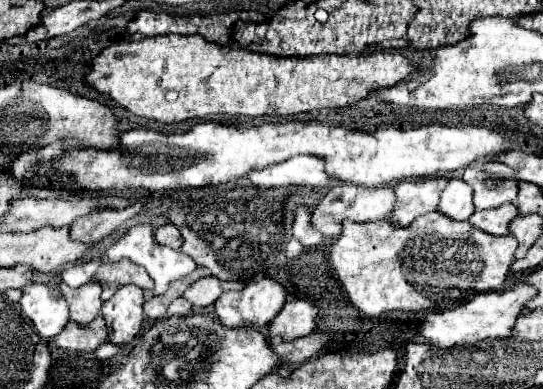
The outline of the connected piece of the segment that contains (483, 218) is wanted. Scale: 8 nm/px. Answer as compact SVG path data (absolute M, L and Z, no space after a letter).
M505 203L505 205L497 207L497 209L475 211L469 217L469 221L475 227L479 227L479 229L491 233L491 235L509 235L509 225L517 215L519 215L517 207L513 203Z

